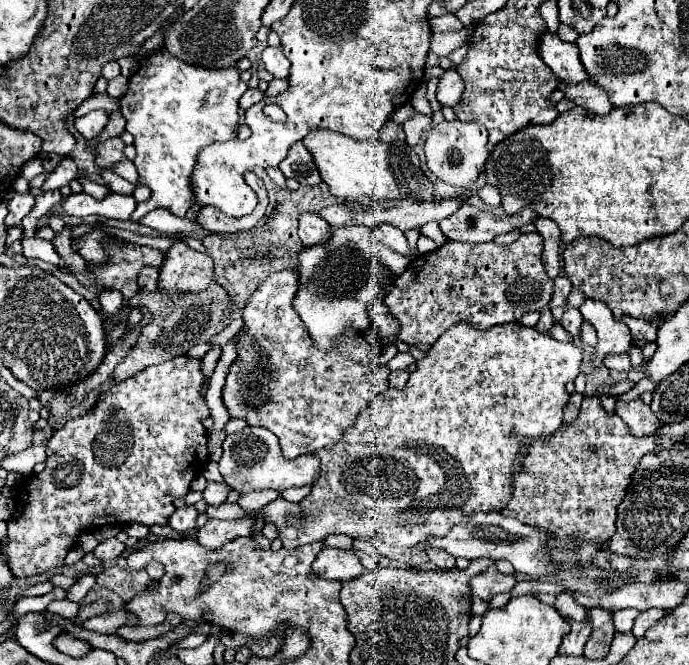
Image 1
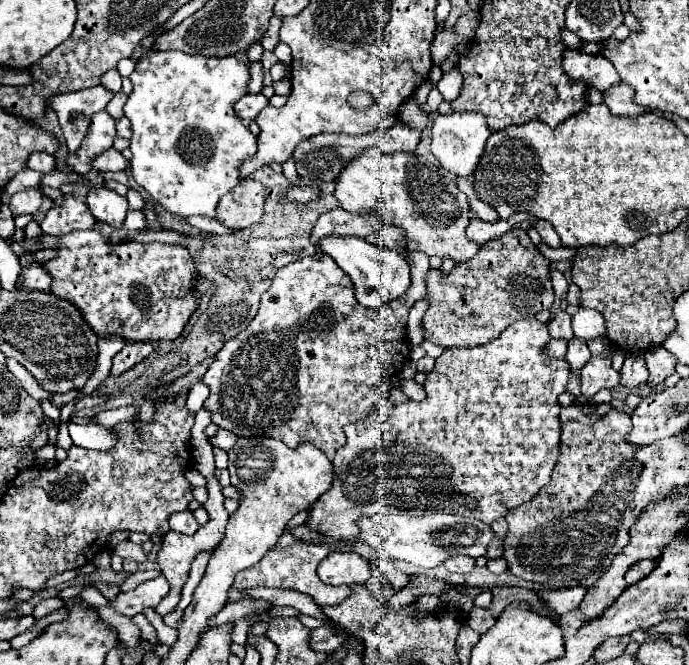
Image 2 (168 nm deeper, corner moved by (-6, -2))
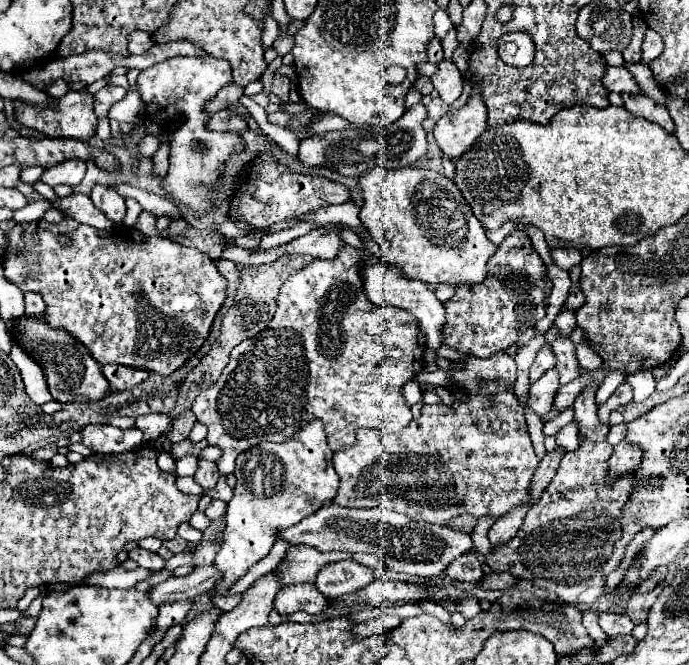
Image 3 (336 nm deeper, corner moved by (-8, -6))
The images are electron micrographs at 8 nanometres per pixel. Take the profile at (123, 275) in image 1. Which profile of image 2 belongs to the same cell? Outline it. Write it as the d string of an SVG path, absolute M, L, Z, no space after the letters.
M74 231L64 235L64 239L54 247L58 255L50 261L44 261L42 267L50 273L52 285L50 291L58 299L66 299L82 313L84 321L98 337L122 337L130 341L176 341L192 313L198 309L196 287L196 265L184 245L166 245L166 243L118 243L114 245L98 231Z

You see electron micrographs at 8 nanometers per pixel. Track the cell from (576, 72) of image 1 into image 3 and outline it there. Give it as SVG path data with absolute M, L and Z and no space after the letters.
M606 67L602 85L606 91L612 93L642 93L626 67Z

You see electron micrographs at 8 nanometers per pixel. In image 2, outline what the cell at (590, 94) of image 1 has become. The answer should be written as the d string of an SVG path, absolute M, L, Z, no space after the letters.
M626 83L610 87L608 91L604 91L604 99L614 115L634 117L634 115L644 113L642 105L634 105L634 89L630 89L630 85L626 85Z

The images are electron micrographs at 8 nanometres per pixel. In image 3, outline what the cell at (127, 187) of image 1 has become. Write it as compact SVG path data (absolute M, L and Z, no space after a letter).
M142 209L142 213L138 215L138 221L136 221L136 225L134 225L134 227L136 227L136 229L140 229L140 233L144 233L144 235L154 237L154 235L158 235L158 231L156 231L154 223L156 223L154 213L150 213L150 211Z

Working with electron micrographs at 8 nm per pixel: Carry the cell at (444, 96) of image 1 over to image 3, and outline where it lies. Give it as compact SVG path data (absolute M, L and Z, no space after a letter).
M452 61L440 63L438 73L432 77L432 85L446 105L454 103L462 95L462 75Z

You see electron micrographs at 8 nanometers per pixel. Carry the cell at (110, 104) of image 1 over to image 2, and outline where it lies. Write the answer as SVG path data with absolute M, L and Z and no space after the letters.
M116 93L116 95L110 99L106 111L108 111L114 119L120 119L120 117L124 115L124 111L122 111L124 103L126 103L126 95L124 95L124 93Z

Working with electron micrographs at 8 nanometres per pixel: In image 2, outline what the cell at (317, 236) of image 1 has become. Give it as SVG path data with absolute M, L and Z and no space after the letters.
M324 237L320 243L320 251L330 255L344 273L348 273L354 281L356 299L360 305L370 309L380 309L382 305L398 299L410 287L410 267L404 257L396 251L378 247L360 237Z

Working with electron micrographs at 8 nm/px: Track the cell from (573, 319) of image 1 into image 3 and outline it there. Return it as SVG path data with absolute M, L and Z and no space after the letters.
M588 387L574 401L574 411L576 411L574 421L578 423L580 433L588 439L606 437L608 429L610 429L610 427L600 425L600 421L598 421L598 415L596 415L598 407L596 407L596 401L594 401L594 393L596 393L596 389Z

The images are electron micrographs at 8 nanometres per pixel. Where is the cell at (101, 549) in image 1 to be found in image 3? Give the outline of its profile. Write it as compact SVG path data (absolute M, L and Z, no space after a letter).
M136 547L136 549L132 549L132 551L128 551L128 557L130 559L134 559L140 567L144 567L144 569L164 569L164 559L158 555L158 553L150 553L150 551L146 551L146 549L140 549L140 547Z

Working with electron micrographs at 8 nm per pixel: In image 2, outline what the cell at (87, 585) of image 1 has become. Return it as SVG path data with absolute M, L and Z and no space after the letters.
M59 597L46 599L40 602L33 610L32 615L40 619L50 614L52 611L57 610L63 606L63 601Z

